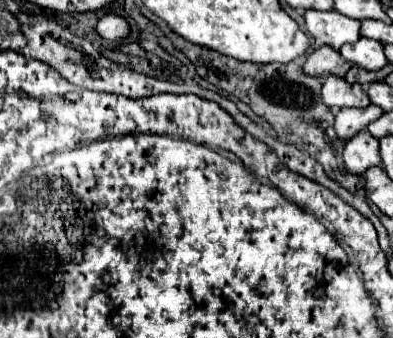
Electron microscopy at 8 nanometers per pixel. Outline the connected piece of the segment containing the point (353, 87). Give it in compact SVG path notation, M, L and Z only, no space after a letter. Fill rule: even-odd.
M327 76L321 90L323 104L327 108L367 108L369 96L361 84L349 84L339 76Z

